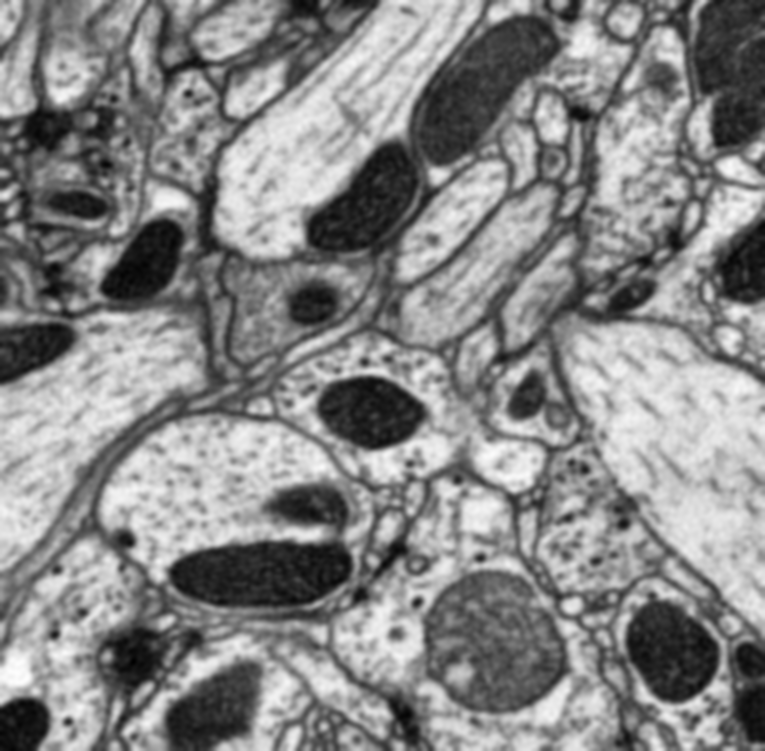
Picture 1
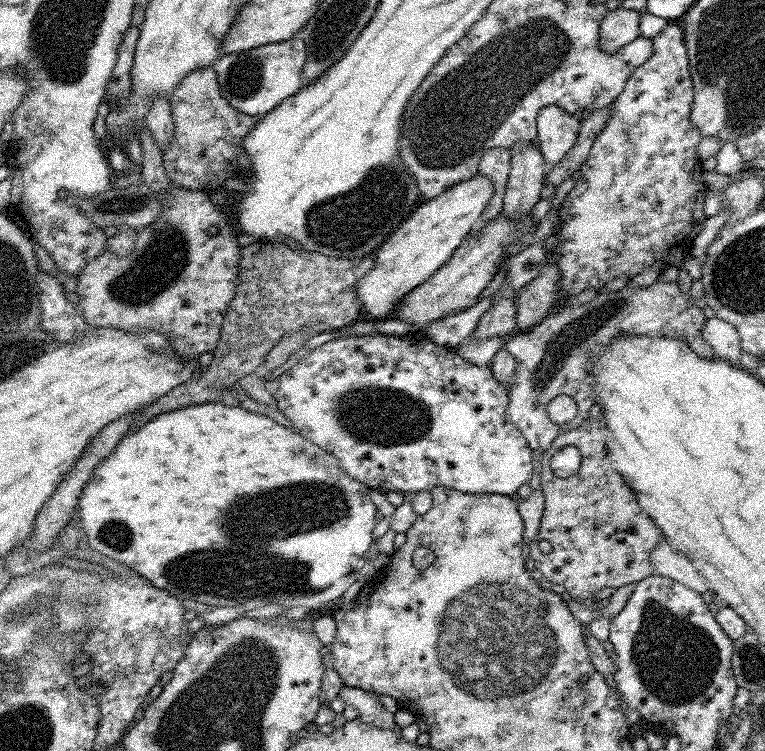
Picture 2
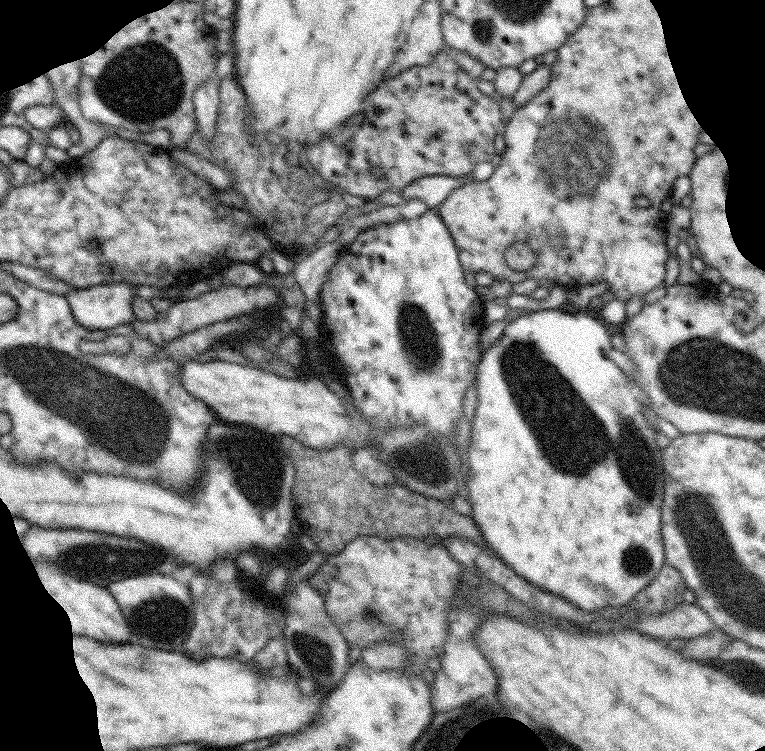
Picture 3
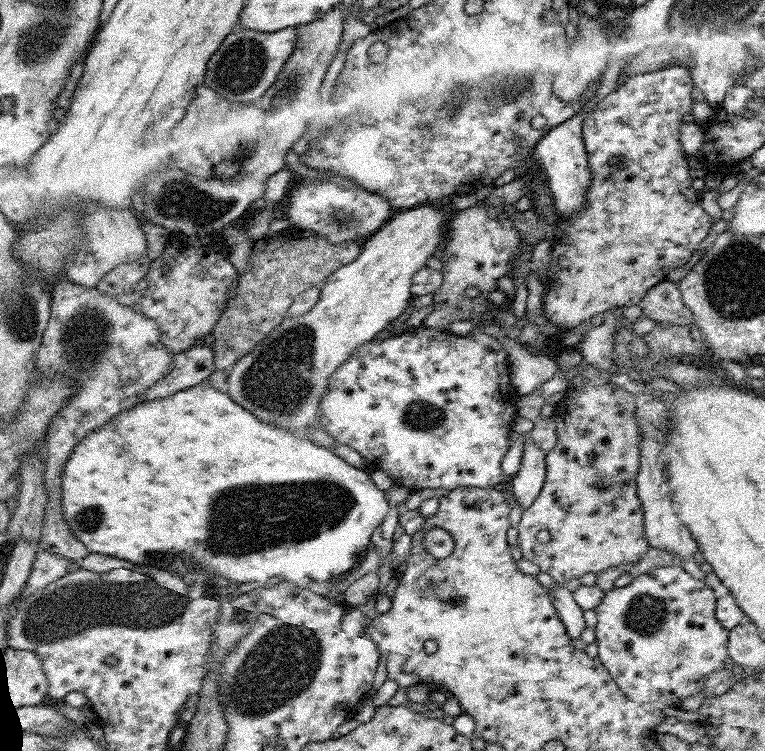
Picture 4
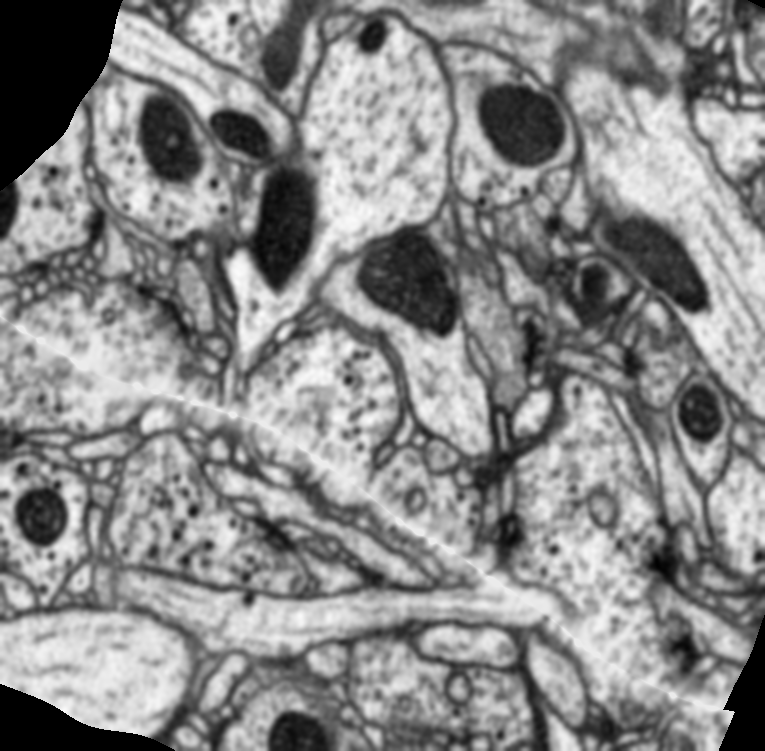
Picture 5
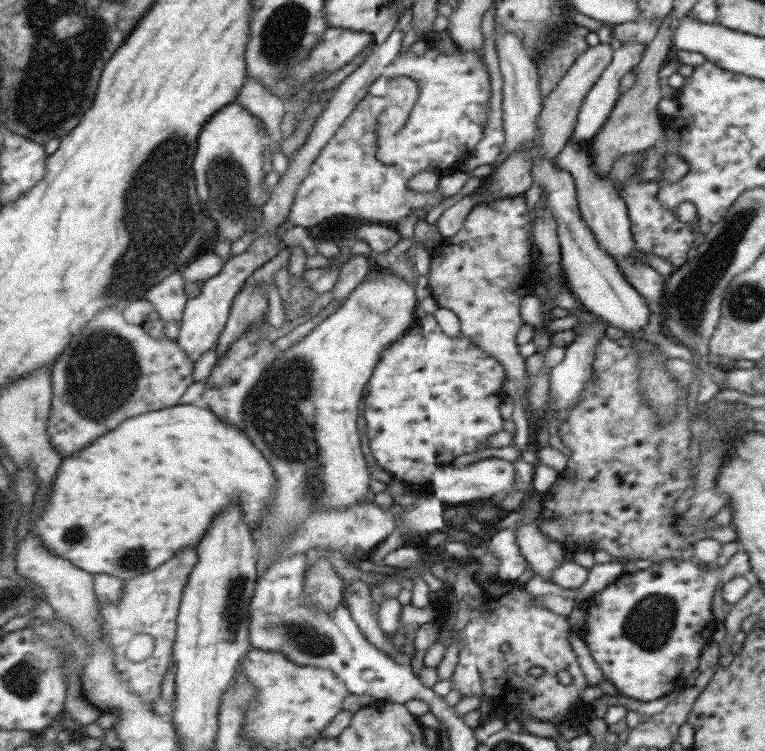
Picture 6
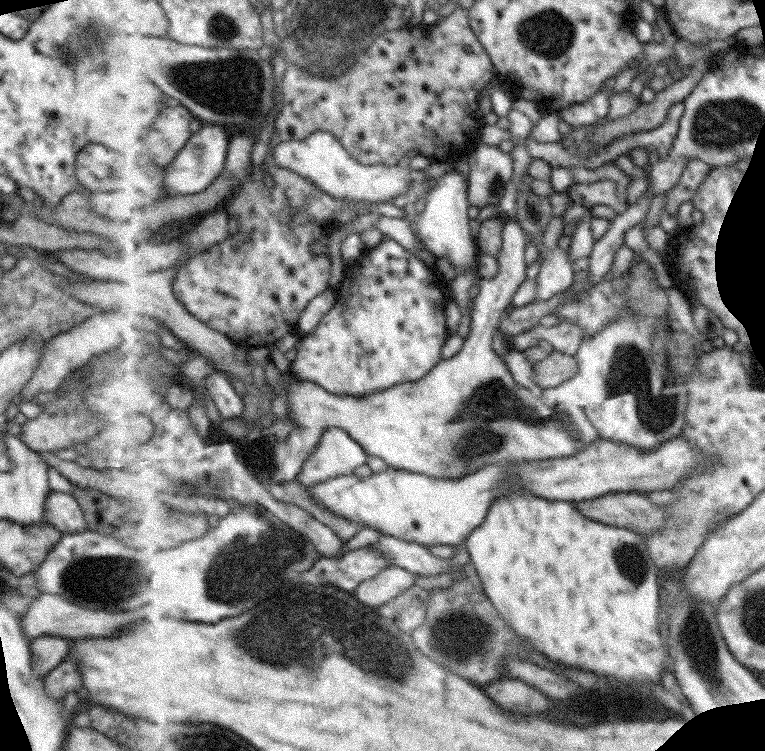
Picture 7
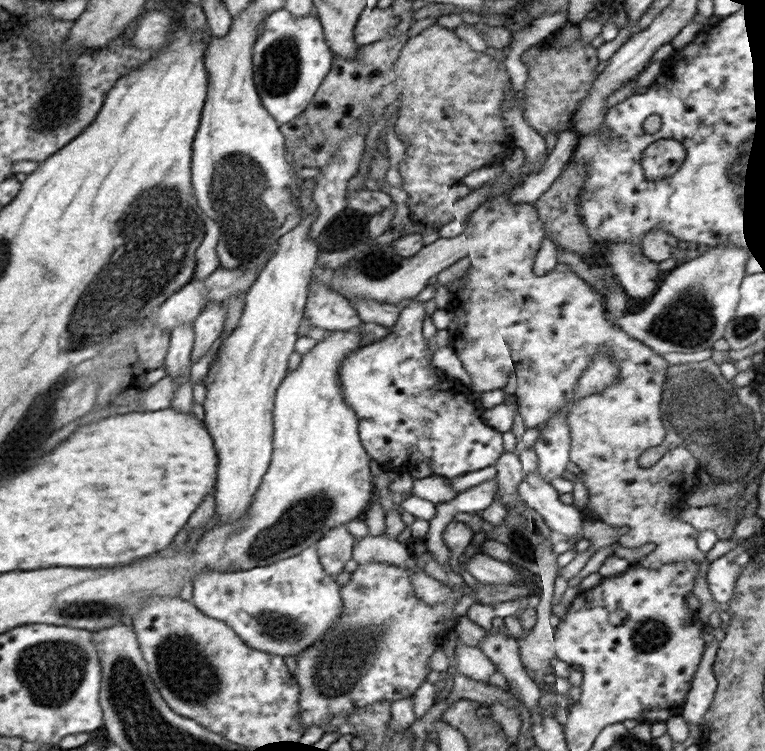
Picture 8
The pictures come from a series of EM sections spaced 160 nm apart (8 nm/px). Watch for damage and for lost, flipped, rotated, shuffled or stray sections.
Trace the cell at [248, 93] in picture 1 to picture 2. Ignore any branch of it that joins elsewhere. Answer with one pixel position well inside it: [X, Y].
[257, 82]

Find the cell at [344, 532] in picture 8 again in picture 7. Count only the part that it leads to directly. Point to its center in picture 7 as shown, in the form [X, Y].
[557, 367]

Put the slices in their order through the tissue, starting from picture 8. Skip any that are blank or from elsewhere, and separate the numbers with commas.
8, 7, 6, 5, 4, 3, 2, 1

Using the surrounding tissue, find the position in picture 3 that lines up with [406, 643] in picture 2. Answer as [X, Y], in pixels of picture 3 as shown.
[616, 242]

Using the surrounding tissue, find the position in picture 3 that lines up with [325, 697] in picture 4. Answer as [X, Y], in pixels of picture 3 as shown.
[706, 317]

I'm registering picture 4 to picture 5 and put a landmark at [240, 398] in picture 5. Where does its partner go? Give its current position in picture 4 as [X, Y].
[455, 482]

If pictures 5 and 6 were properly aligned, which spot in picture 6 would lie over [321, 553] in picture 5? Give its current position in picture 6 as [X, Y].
[567, 347]

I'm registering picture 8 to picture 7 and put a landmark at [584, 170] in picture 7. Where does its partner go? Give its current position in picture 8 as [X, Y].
[515, 654]

